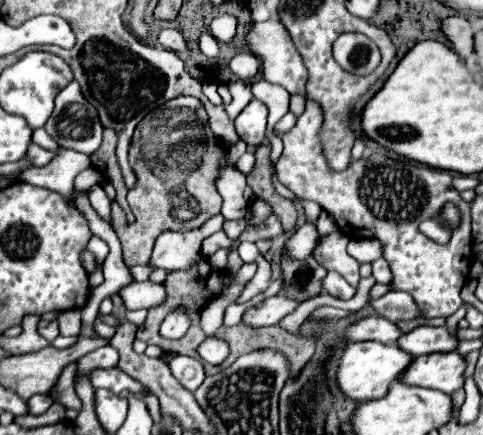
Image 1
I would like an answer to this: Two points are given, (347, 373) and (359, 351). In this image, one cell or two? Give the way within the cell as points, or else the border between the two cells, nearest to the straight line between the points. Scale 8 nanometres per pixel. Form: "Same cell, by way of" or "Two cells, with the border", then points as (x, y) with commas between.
Same cell, by way of (358, 364)

